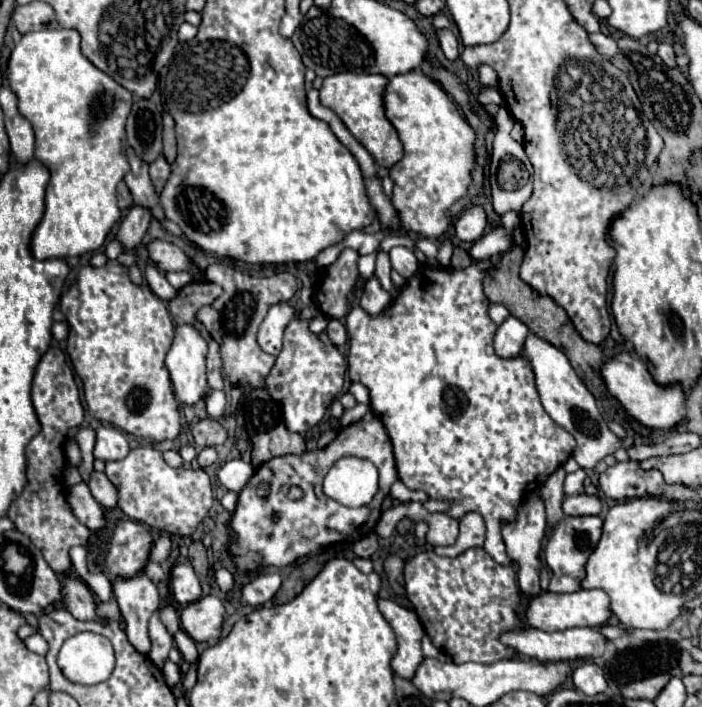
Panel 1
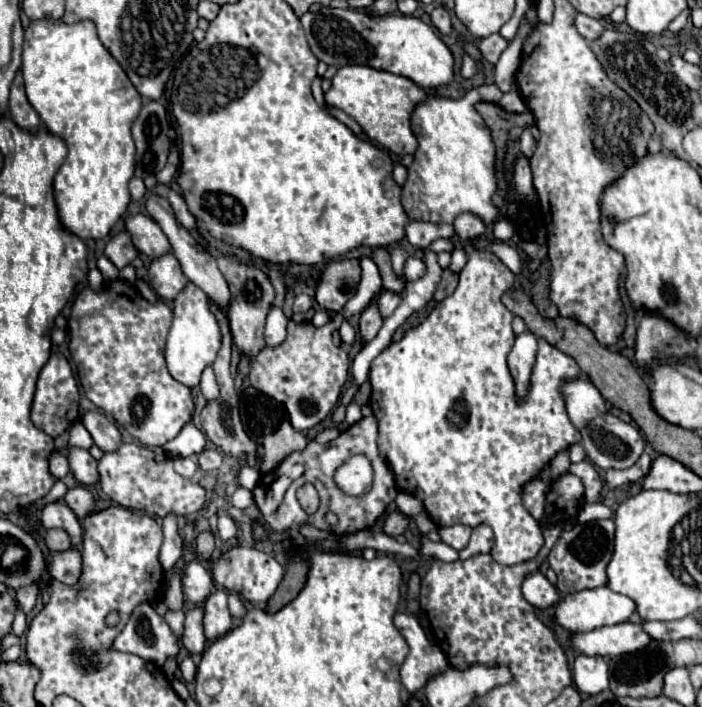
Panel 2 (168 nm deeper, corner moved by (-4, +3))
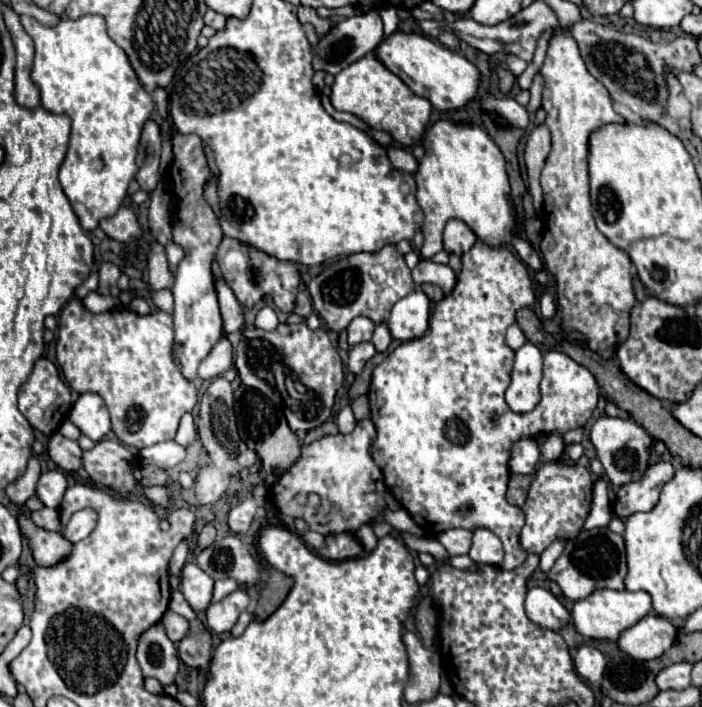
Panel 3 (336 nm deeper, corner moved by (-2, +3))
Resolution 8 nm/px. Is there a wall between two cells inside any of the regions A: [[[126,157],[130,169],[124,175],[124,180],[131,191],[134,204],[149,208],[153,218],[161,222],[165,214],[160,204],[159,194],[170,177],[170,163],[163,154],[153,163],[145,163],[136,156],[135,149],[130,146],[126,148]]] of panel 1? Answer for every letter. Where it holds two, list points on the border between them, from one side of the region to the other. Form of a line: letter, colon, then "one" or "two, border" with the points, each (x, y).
A: two, border (149, 164), (147, 171), (150, 183), (158, 194)

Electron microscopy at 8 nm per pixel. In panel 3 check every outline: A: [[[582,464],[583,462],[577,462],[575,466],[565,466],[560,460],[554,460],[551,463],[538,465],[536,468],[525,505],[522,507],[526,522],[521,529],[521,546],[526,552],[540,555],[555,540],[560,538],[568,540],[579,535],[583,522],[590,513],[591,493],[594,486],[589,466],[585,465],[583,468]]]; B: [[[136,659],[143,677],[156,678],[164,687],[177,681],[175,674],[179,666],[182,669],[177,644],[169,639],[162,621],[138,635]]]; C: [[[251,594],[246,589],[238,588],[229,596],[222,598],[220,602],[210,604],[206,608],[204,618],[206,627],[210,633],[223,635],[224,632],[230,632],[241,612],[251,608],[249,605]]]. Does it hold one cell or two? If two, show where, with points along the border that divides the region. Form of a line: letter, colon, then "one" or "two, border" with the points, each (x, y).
A: one
B: one
C: one

